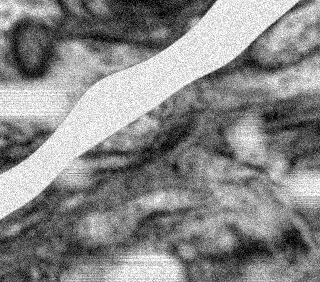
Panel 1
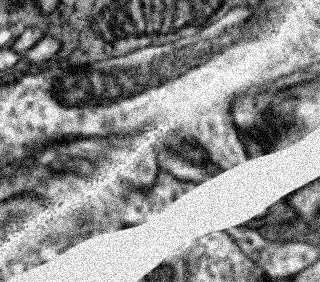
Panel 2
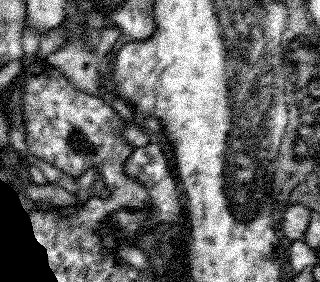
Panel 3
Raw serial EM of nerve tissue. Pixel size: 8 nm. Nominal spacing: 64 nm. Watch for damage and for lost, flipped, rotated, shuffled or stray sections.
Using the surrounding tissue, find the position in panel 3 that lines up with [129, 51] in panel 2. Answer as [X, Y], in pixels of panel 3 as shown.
[280, 136]

